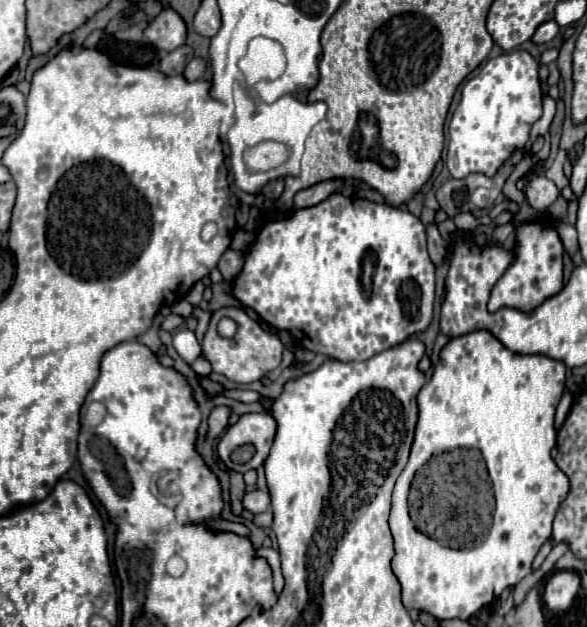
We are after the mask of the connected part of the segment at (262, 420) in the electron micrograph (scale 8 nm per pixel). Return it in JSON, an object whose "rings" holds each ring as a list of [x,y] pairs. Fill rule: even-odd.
{"rings":[[[269,412],[243,414],[227,428],[225,436],[217,444],[217,452],[231,470],[247,472],[259,468],[271,450],[275,430],[277,422]]]}

